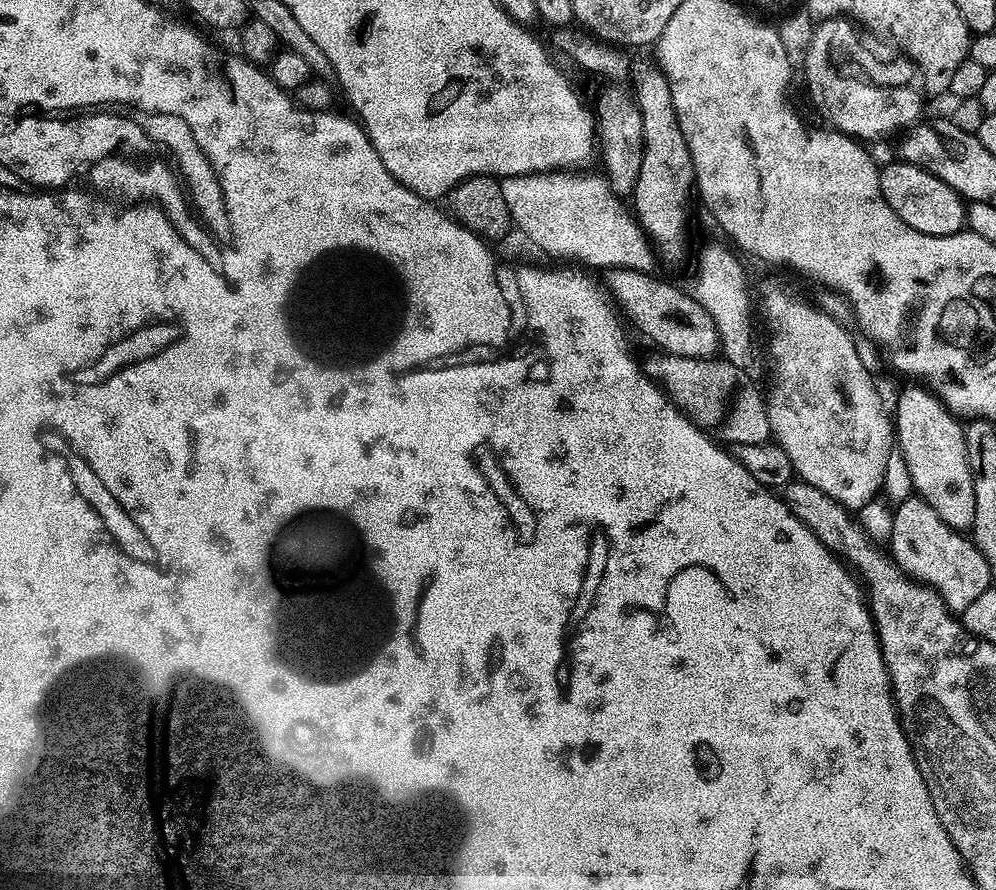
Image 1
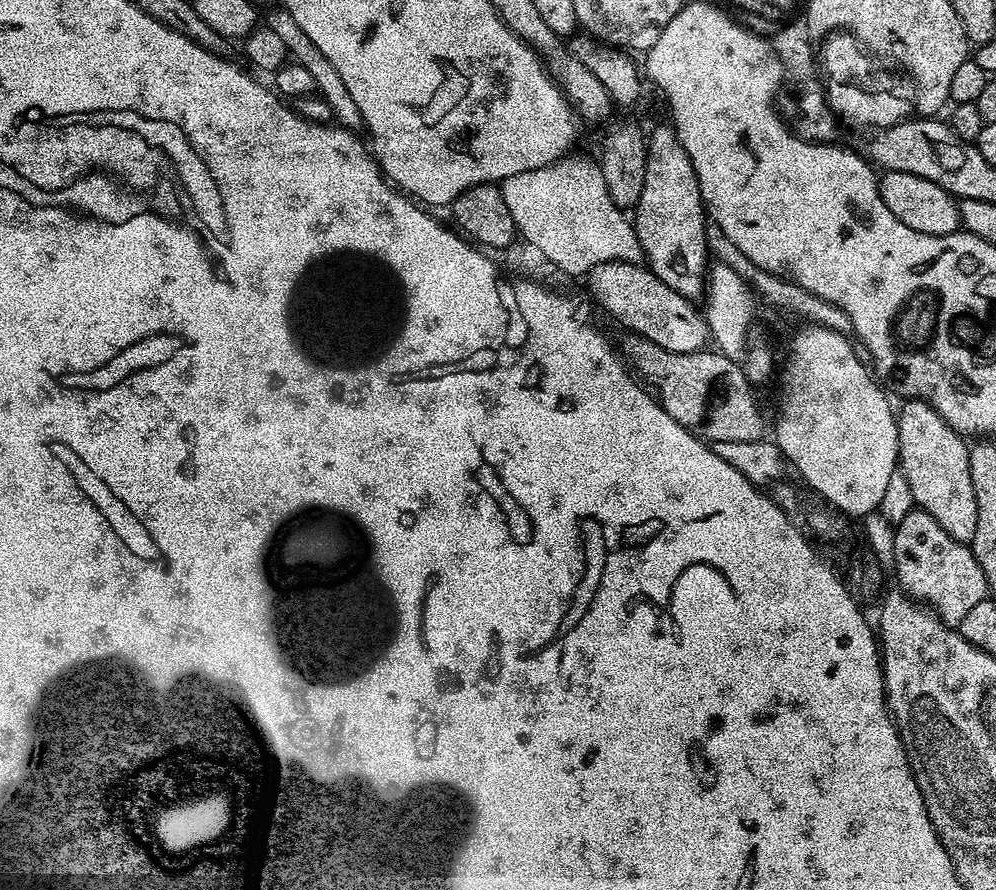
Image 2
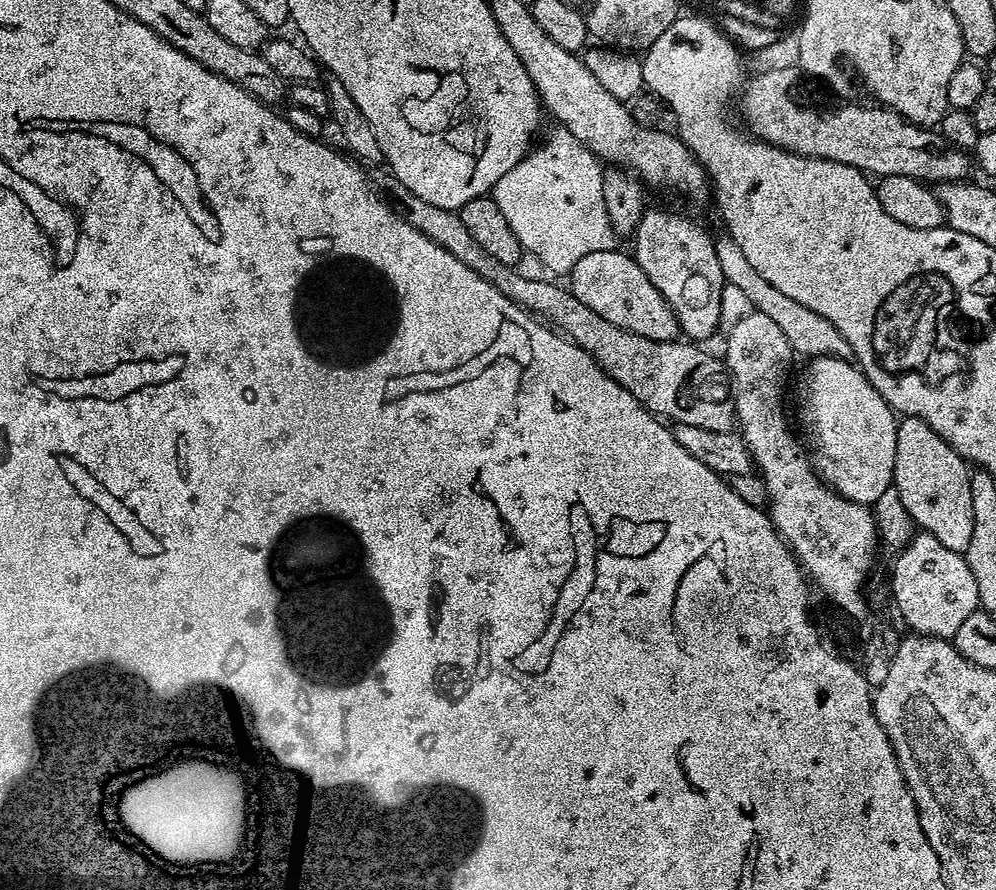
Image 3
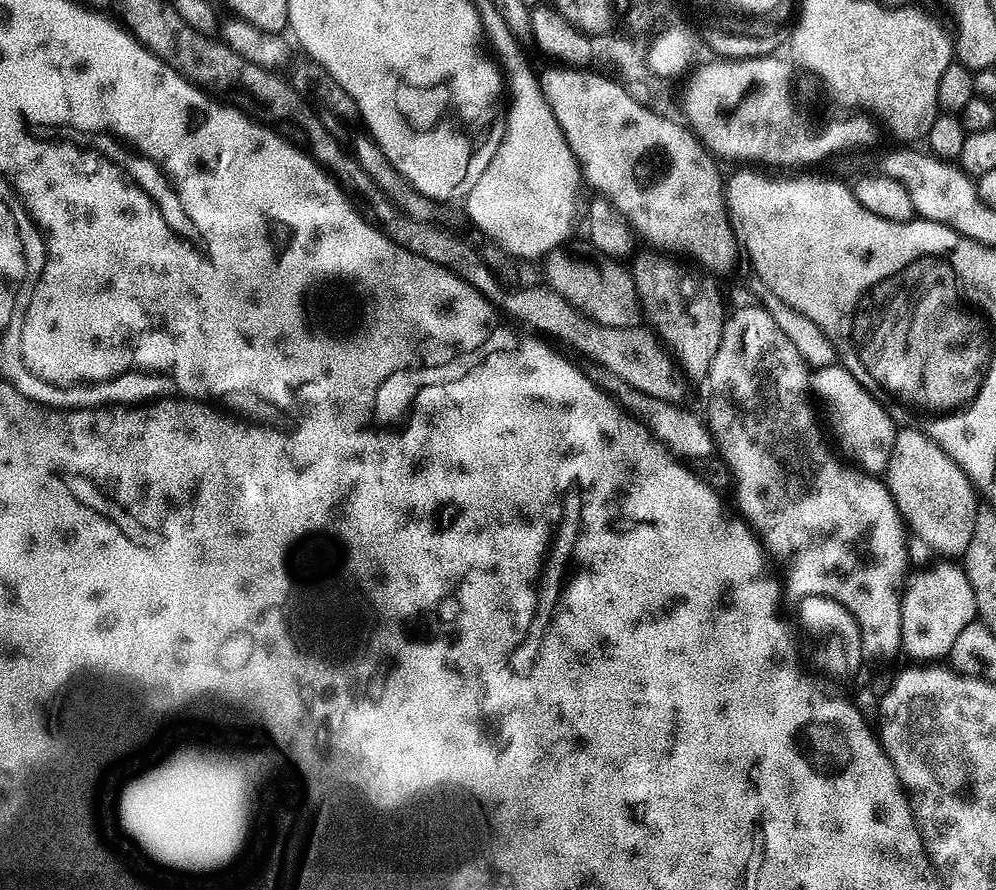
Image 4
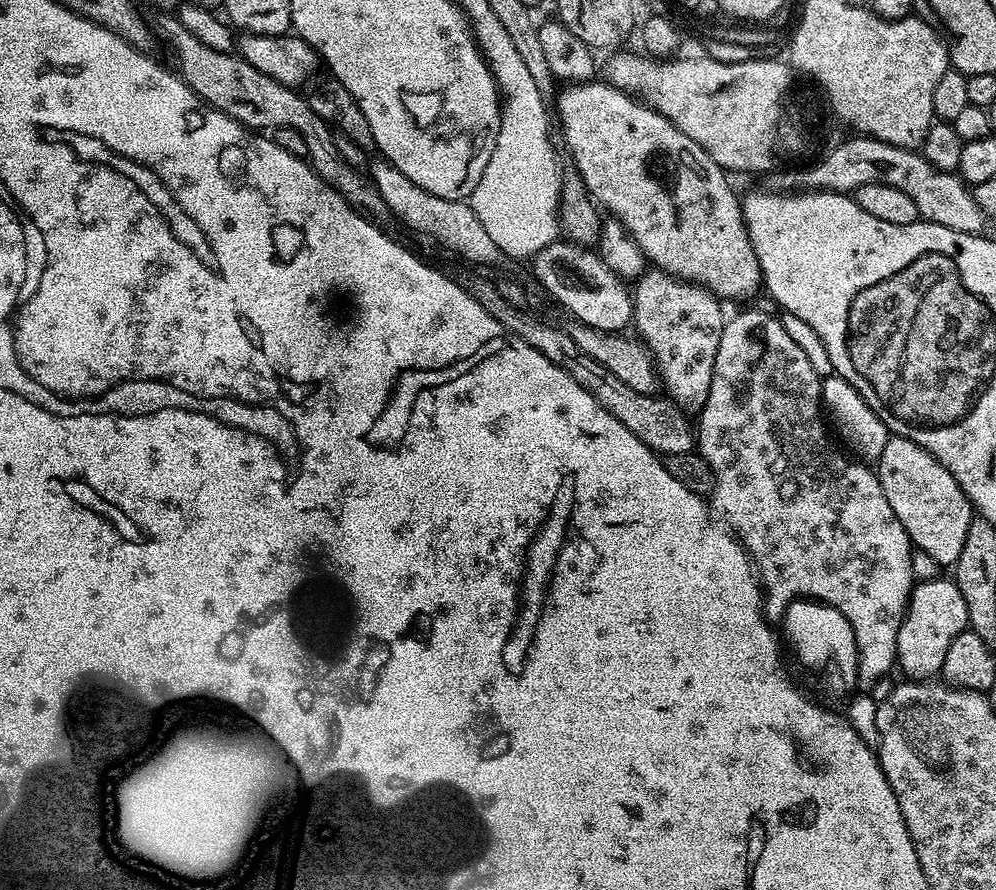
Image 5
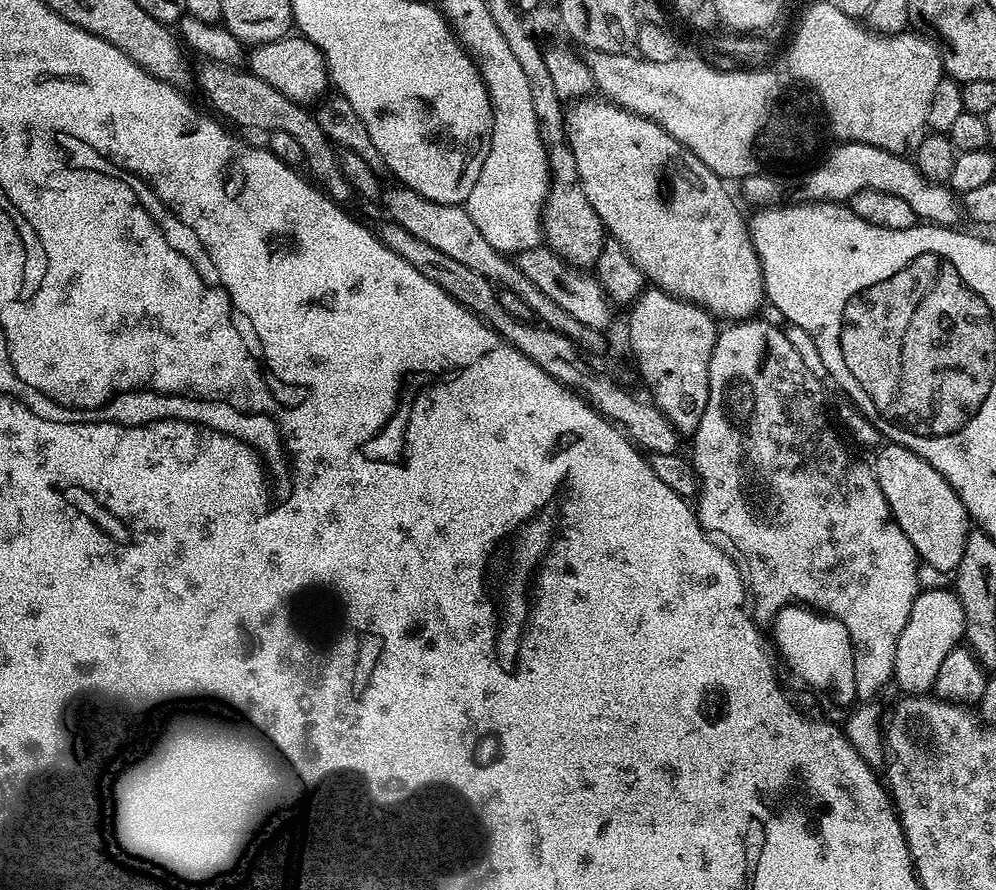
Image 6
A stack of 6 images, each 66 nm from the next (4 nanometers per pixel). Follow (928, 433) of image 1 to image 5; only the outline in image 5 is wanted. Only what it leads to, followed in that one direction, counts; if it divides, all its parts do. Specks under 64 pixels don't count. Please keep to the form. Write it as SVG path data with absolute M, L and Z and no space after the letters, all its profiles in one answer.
M889 435L886 450L882 450L874 471L886 494L886 502L890 502L890 510L894 510L898 522L902 522L913 545L930 554L941 566L955 565L962 546L966 546L966 530L970 530L974 509L954 474L921 444L894 435Z

